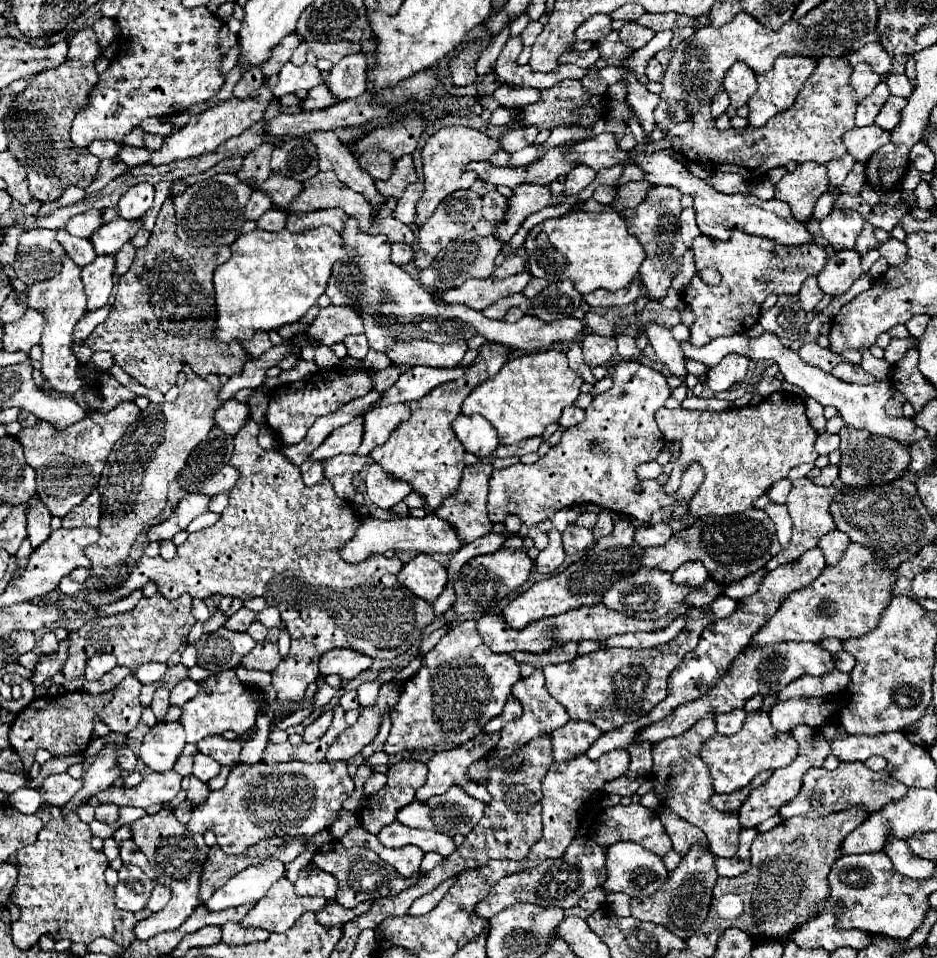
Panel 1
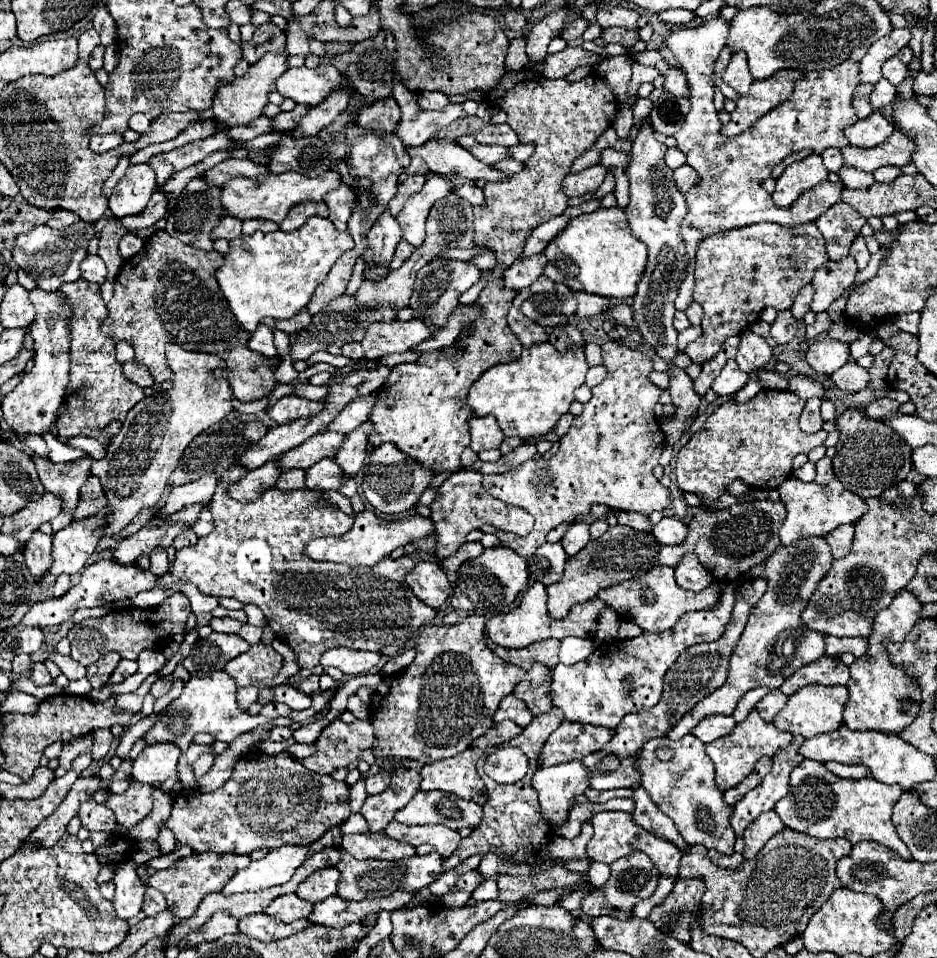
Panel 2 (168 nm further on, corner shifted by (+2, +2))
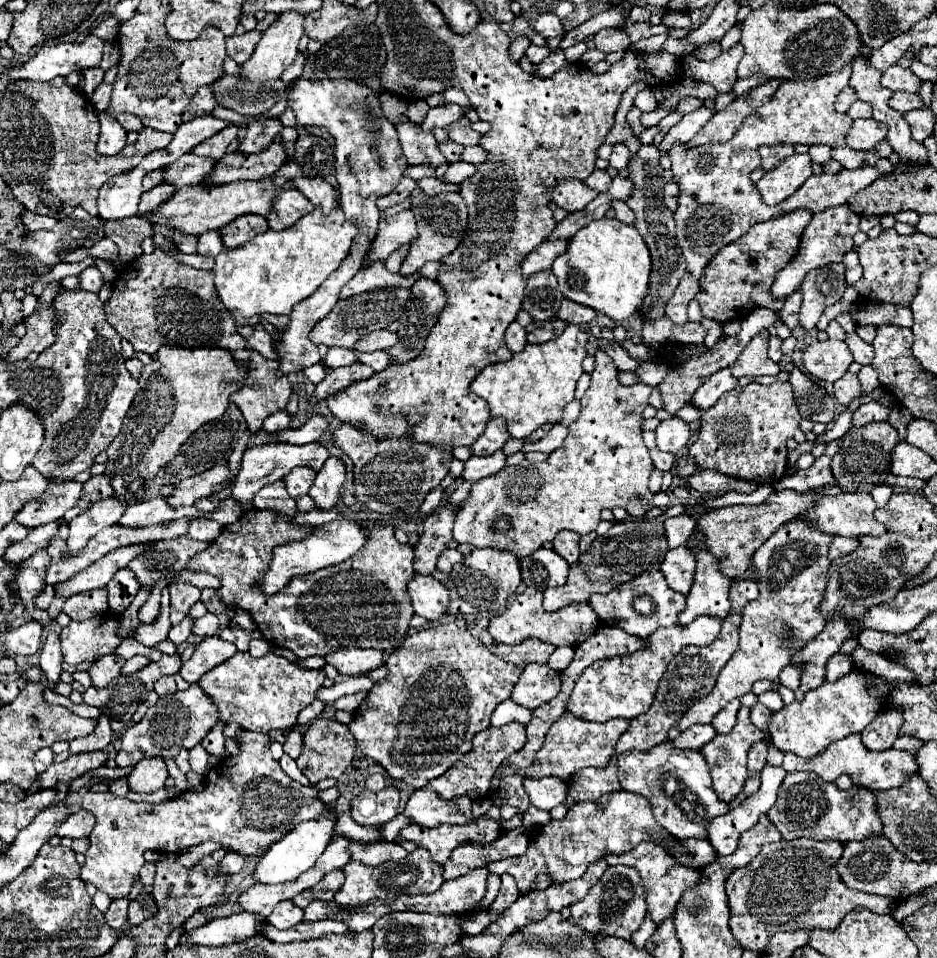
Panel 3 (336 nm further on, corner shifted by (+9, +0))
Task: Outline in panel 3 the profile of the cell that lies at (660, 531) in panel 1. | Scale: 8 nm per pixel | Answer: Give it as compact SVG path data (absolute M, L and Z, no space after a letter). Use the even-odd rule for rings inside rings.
M680 514L680 516L674 516L674 518L668 518L666 520L666 536L668 536L668 546L670 548L676 548L676 546L682 546L688 542L690 534L694 532L696 528L696 520L688 514Z

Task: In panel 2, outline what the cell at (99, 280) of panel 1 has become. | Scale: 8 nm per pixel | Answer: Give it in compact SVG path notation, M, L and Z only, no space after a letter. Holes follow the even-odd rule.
M79 278L75 282L69 282L69 284L61 286L59 290L73 304L73 316L75 316L75 320L71 320L71 324L69 324L69 328L71 328L71 350L69 350L69 354L71 354L71 380L69 380L67 390L65 390L65 402L69 404L69 414L61 416L61 420L57 422L59 438L63 440L67 436L83 434L83 436L99 438L103 442L101 428L105 428L105 424L109 424L111 420L121 420L123 422L127 412L139 400L143 400L143 390L123 376L121 364L115 360L115 352L113 352L115 350L115 342L111 342L109 338L99 334L99 326L103 324L103 320L107 316L107 306L101 300L101 286L95 284L95 282L87 282L85 278Z

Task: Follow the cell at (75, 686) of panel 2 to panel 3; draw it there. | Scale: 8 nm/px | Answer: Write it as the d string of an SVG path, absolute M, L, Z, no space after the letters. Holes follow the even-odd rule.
M172 654L172 656L162 656L158 662L150 662L146 668L138 670L136 674L128 674L128 676L118 676L112 680L112 684L108 684L106 688L98 690L98 688L88 688L84 692L84 702L90 704L90 706L96 706L102 710L102 714L108 716L110 720L110 726L114 732L122 732L128 724L128 720L132 720L132 714L136 712L136 708L148 698L148 694L152 692L152 686L154 686L154 680L158 680L160 676L164 674L176 674L180 670L182 662L180 662L180 656L178 654Z

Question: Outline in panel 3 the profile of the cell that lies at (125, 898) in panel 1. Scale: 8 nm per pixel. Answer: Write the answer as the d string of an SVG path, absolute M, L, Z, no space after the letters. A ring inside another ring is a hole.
M112 900L110 908L106 910L104 918L106 918L106 924L110 928L116 928L116 930L122 930L126 928L126 910L128 910L128 900Z

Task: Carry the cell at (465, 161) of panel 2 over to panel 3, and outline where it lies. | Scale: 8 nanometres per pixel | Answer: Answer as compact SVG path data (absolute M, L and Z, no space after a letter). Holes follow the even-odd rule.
M412 122L398 124L396 130L398 130L402 152L410 166L428 162L434 168L438 168L440 164L446 162L446 158L438 150L438 142L434 140L432 132L420 132Z

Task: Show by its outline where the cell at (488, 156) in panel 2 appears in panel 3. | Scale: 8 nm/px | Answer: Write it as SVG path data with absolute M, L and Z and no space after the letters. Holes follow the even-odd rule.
M442 142L442 144L438 144L438 148L440 148L440 152L442 154L446 154L446 160L448 162L458 162L460 160L460 154L462 154L462 146L458 146L456 142Z

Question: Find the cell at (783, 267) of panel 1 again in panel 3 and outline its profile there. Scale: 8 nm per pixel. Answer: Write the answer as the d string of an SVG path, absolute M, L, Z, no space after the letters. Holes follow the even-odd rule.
M806 208L794 210L778 218L754 224L746 236L738 238L730 246L724 246L718 252L718 258L710 262L706 274L702 276L702 290L698 292L696 300L700 302L704 316L724 324L728 320L746 318L746 314L750 314L754 306L778 312L784 300L770 298L770 286L774 282L776 272L794 258L796 248L800 244L800 236L808 226L810 218L812 218L810 210Z

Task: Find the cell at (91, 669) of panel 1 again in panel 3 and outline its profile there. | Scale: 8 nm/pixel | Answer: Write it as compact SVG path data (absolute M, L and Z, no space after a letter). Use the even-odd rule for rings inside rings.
M110 654L110 656L102 656L98 662L92 664L92 668L88 670L90 678L92 678L92 686L94 688L106 688L110 684L110 680L114 680L116 676L120 676L120 670L124 666L124 658Z

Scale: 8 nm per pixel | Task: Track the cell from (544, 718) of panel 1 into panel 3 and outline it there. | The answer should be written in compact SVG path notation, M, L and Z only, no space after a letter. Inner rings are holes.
M528 664L512 690L512 700L524 708L538 708L560 692L560 674L548 664Z

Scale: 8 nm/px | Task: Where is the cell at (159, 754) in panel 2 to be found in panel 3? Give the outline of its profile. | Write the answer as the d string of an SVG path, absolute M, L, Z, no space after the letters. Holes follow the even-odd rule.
M144 758L140 760L132 774L128 776L128 788L134 792L154 792L158 788L164 788L164 782L168 778L168 770L162 758Z

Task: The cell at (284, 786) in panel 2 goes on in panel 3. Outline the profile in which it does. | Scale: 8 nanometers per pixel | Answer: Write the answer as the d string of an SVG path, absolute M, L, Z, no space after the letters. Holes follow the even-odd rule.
M240 732L240 734L236 734L234 742L238 744L240 752L238 752L236 756L228 756L228 758L220 760L220 762L206 774L206 786L204 786L202 792L184 792L184 794L180 794L178 798L160 802L158 806L154 806L154 804L150 804L150 802L130 802L128 798L120 798L120 796L114 796L114 794L110 794L110 792L100 794L100 792L90 792L90 790L88 790L88 792L84 794L84 804L82 804L82 808L88 810L88 812L92 812L92 814L96 816L96 826L94 826L94 830L92 830L92 834L90 834L90 848L88 848L88 852L86 852L86 862L84 862L84 866L80 868L80 878L82 878L82 882L94 884L98 890L106 892L112 900L116 900L116 898L126 898L126 896L130 894L130 888L134 886L134 882L140 878L138 872L140 872L140 868L144 866L144 852L146 852L146 850L154 850L154 852L162 852L162 854L166 854L166 852L168 852L168 854L176 854L176 852L182 852L182 850L186 850L186 848L190 848L190 846L202 844L202 842L206 842L206 840L214 840L214 842L220 842L220 844L226 846L226 848L232 848L234 852L238 852L238 854L242 854L242 856L250 856L250 854L260 854L260 852L264 852L268 846L272 846L276 840L280 840L284 834L288 834L298 822L304 822L304 820L310 820L310 818L318 818L318 816L322 814L322 810L328 810L328 806L322 804L322 802L316 798L318 790L316 790L314 786L302 786L302 784L294 782L292 778L288 778L288 776L280 770L280 764L270 756L270 746L266 744L266 736L268 736L268 734L262 734L262 732Z

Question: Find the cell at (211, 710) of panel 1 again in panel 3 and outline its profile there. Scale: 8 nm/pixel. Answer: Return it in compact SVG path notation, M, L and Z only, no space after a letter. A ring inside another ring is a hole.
M192 684L184 692L176 692L176 696L162 696L152 708L148 708L146 716L138 724L124 730L122 748L116 754L116 764L132 766L148 756L174 758L178 756L180 748L190 750L192 746L200 744L216 722L218 722L218 710L210 702L210 698L202 694L202 688L198 684Z

